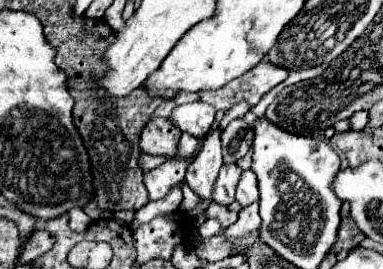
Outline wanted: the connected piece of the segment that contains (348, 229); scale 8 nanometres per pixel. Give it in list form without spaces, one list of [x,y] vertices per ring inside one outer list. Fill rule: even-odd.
[[[348,202],[342,204],[340,216],[342,216],[342,222],[340,222],[340,230],[338,230],[338,240],[336,240],[334,248],[332,248],[334,252],[352,250],[352,248],[356,248],[366,238],[366,234],[360,232],[358,226],[354,224],[354,220],[350,218],[350,206],[348,206]]]

